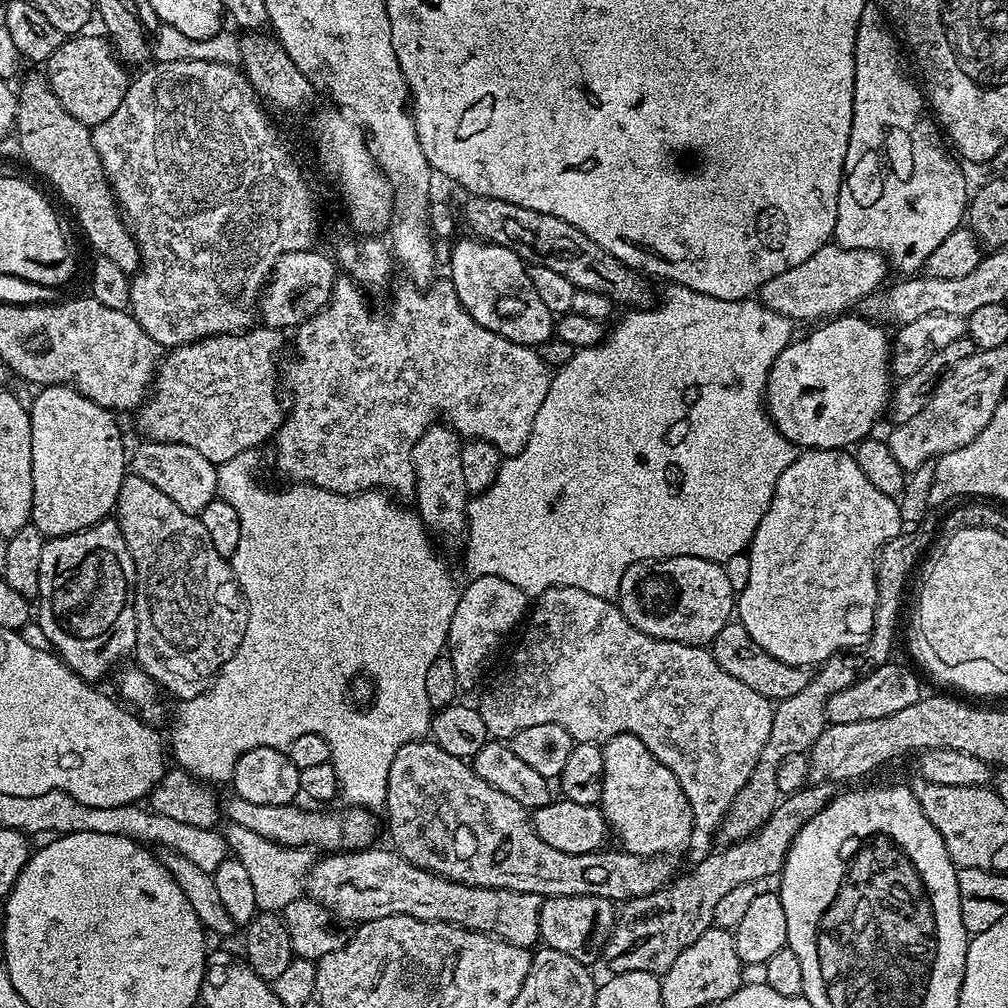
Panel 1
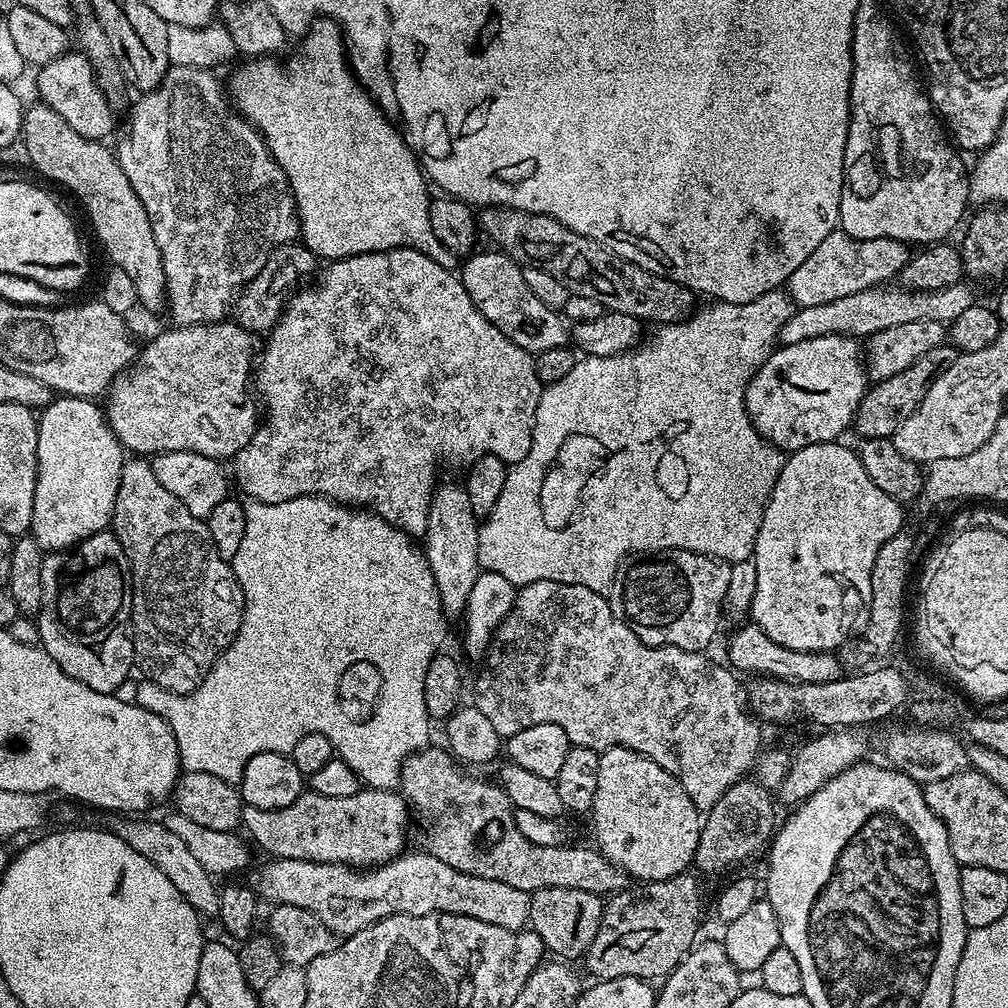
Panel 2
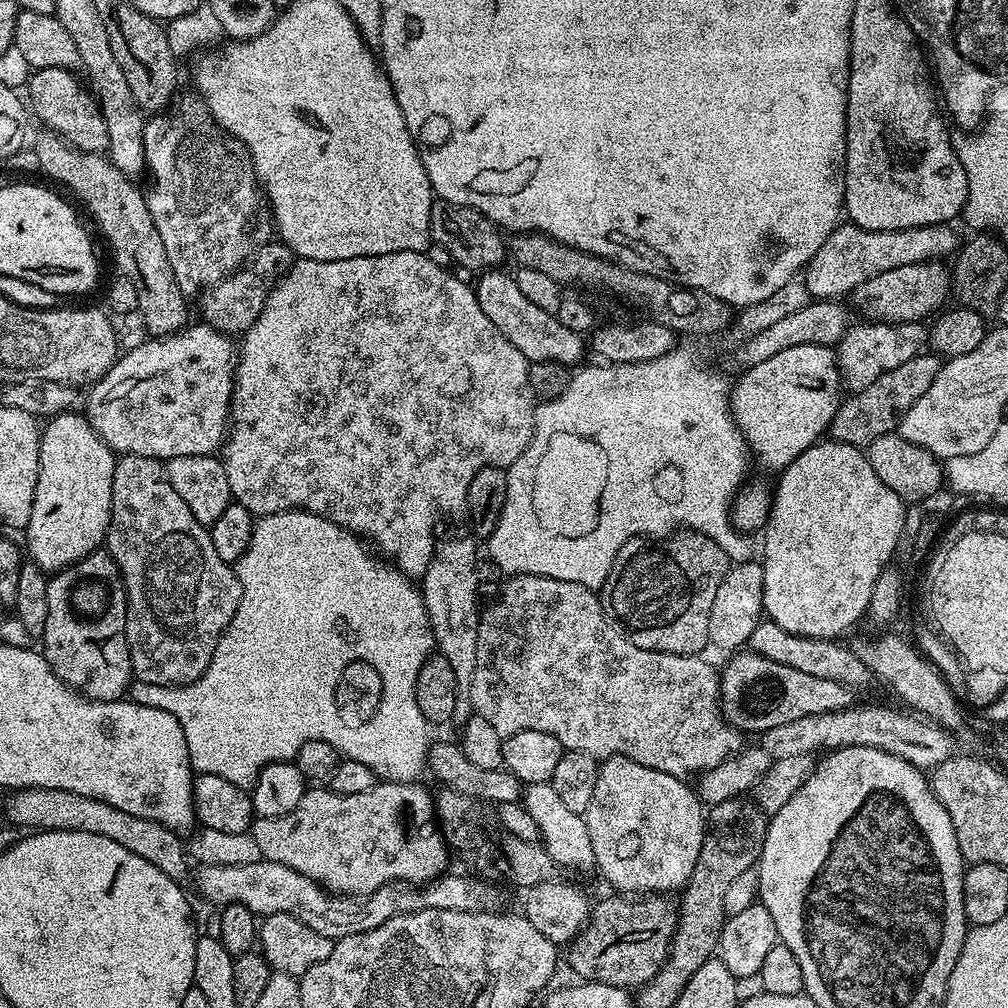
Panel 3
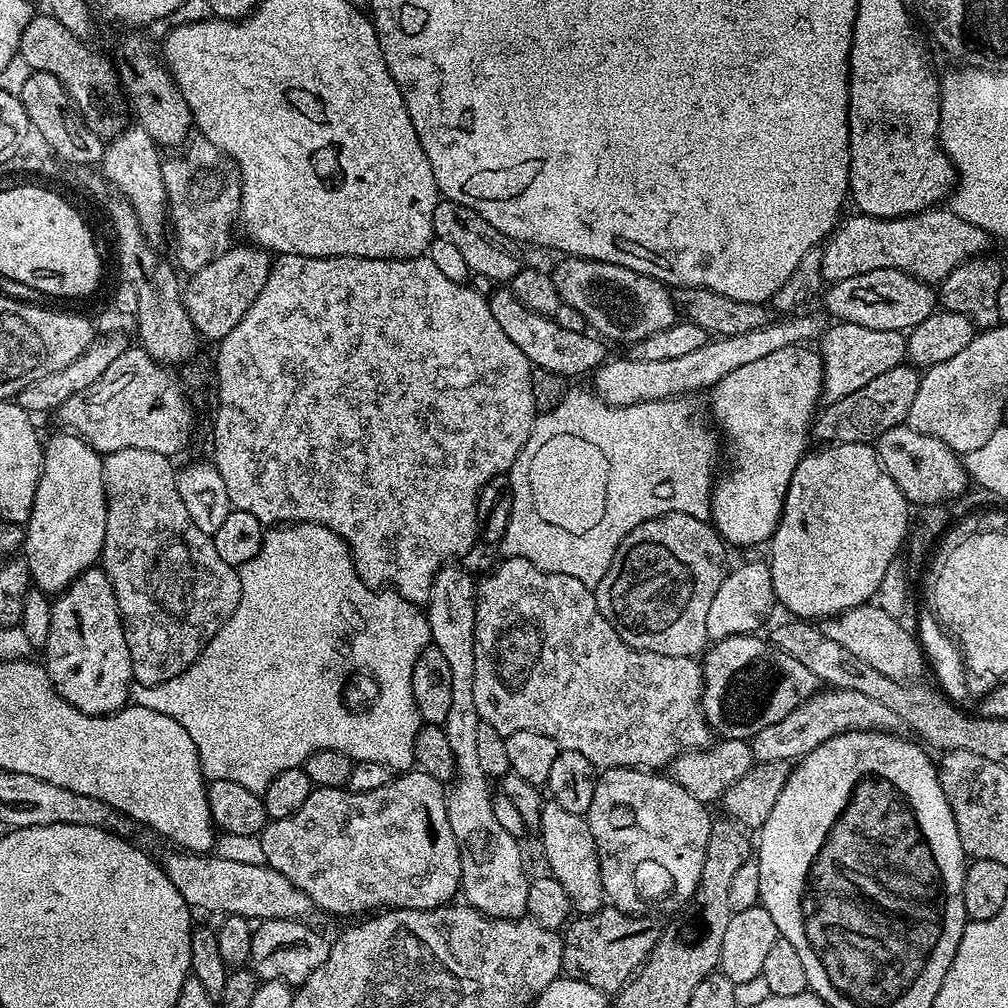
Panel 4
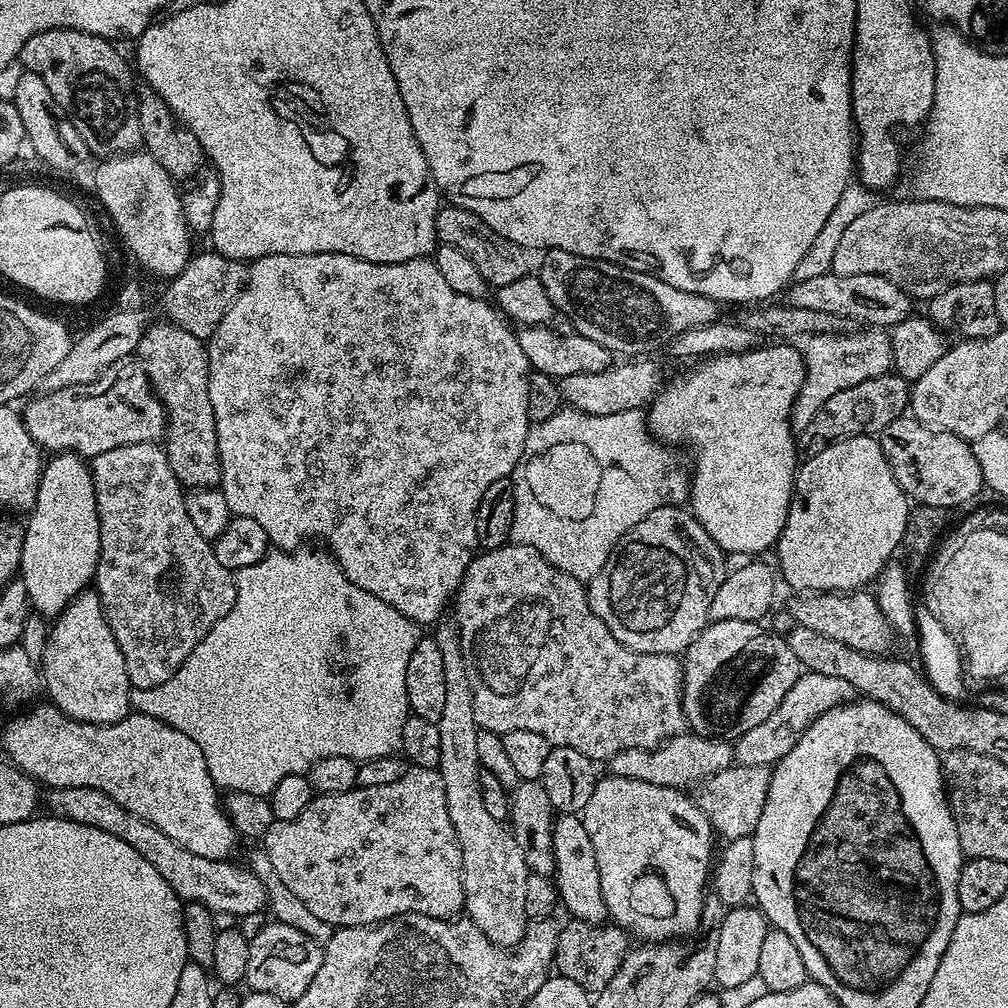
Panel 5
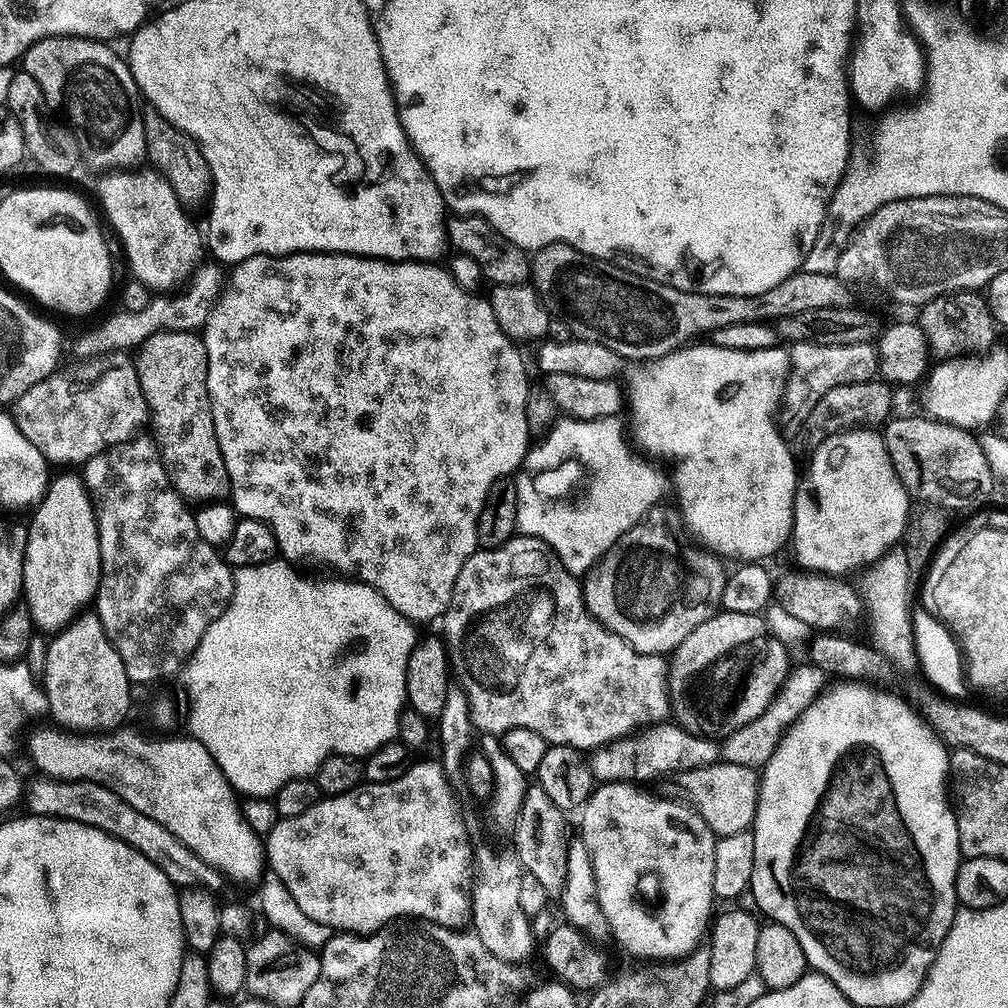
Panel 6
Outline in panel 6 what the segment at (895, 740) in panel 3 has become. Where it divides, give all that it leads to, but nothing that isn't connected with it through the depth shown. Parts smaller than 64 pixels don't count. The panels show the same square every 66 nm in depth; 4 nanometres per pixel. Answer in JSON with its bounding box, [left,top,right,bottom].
[719,662,826,770]

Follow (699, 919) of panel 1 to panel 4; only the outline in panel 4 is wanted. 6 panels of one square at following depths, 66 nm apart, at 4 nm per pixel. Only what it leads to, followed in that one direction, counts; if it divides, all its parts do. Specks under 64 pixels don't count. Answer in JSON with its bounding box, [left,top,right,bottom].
[562,906,661,993]

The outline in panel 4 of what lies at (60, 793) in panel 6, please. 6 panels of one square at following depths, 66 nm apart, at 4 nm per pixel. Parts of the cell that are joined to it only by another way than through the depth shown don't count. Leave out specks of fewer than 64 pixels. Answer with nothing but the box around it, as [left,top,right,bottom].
[162,850,318,922]

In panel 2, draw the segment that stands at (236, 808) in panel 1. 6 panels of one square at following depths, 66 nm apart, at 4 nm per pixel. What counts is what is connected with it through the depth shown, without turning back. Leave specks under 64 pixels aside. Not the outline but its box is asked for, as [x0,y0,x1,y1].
[242,787,410,870]

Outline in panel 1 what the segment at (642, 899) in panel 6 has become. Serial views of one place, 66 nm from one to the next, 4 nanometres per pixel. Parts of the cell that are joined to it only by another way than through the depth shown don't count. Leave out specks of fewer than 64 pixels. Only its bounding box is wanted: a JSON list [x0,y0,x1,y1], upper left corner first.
[598,734,694,856]

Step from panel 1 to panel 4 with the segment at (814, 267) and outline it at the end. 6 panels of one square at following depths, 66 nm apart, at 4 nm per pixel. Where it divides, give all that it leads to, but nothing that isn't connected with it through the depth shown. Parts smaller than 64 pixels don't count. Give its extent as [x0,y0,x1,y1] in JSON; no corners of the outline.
[820,206,989,286]

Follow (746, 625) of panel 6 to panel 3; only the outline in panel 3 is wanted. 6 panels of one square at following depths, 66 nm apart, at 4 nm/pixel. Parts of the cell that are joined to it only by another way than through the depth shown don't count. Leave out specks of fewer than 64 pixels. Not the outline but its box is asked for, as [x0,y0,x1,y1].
[720,650,854,734]

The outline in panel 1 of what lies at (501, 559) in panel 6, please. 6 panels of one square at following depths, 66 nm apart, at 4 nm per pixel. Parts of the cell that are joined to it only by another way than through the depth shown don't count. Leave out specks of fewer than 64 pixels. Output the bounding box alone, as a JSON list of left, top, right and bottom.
[478,588,773,833]

